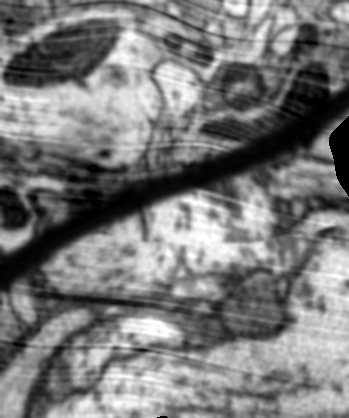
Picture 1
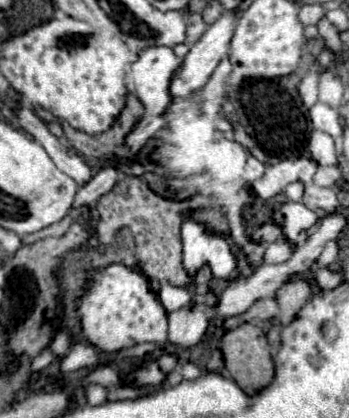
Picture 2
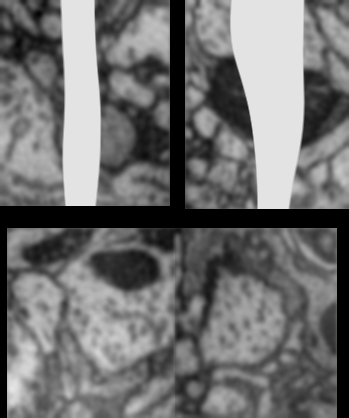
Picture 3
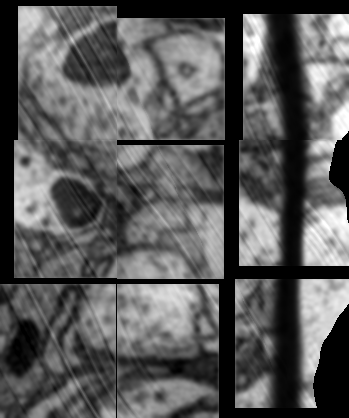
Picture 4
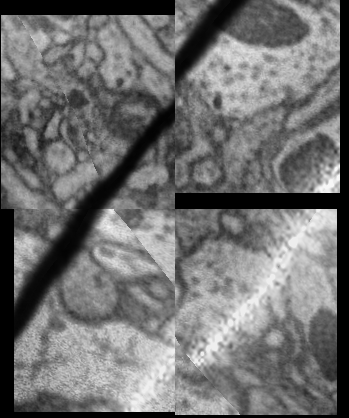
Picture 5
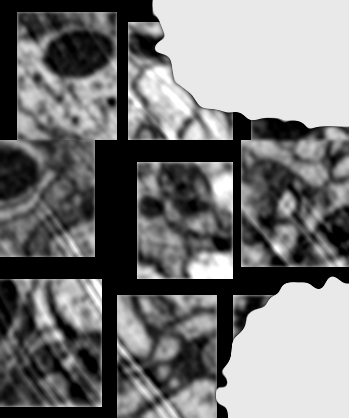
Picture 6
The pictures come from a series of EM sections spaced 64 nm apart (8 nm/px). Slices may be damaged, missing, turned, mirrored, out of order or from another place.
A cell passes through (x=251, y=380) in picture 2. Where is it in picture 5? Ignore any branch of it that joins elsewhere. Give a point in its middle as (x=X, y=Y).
(x=88, y=291)

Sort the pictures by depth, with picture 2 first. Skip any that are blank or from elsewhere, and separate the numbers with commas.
2, 3, 6, 5, 4, 1

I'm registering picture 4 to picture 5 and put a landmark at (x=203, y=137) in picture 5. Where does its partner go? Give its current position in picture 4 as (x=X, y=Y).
(x=158, y=184)

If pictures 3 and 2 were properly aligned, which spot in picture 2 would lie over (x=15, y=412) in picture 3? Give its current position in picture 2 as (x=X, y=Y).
(x=212, y=177)

